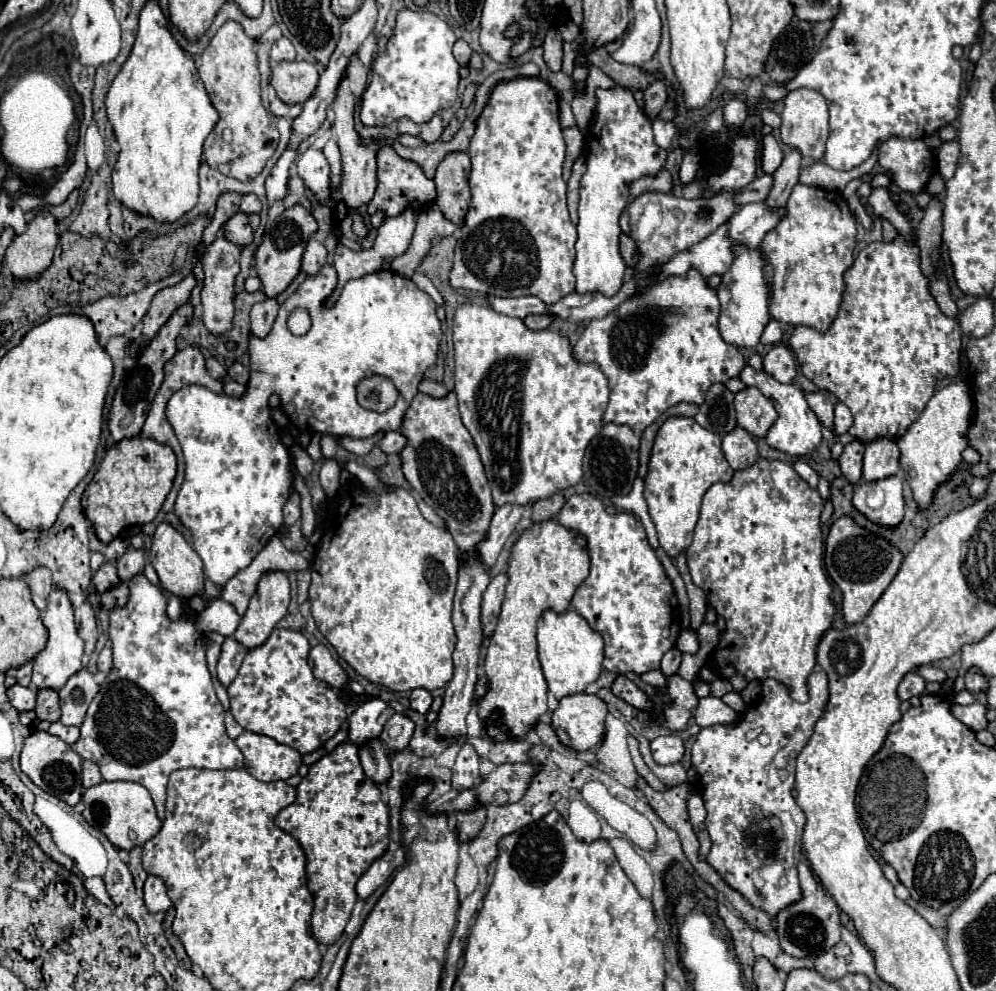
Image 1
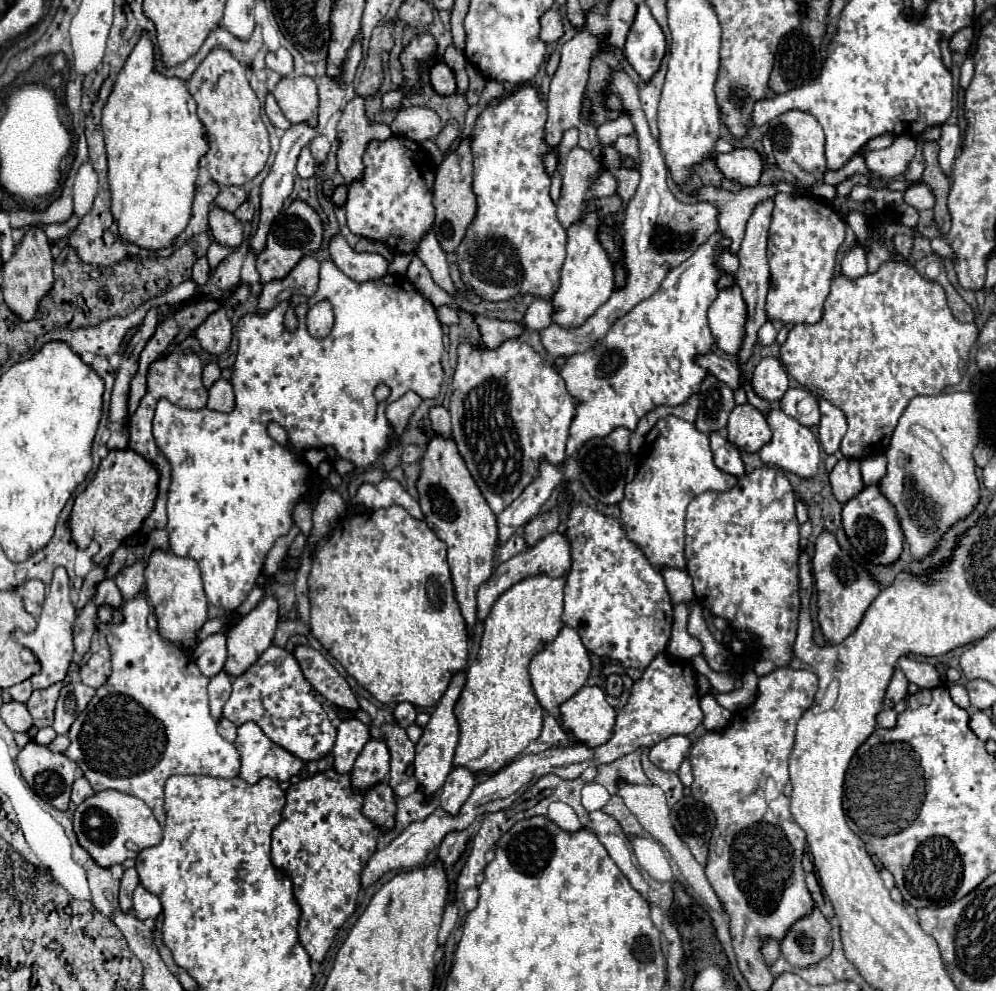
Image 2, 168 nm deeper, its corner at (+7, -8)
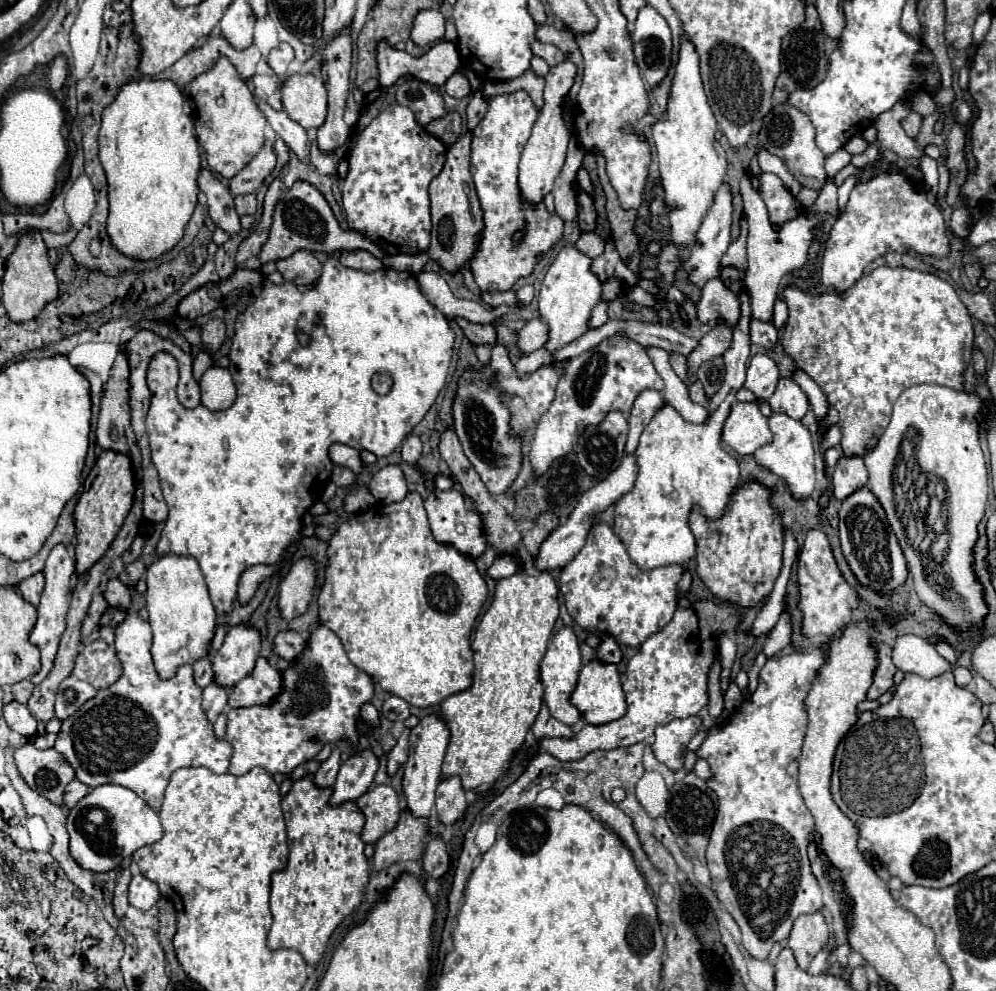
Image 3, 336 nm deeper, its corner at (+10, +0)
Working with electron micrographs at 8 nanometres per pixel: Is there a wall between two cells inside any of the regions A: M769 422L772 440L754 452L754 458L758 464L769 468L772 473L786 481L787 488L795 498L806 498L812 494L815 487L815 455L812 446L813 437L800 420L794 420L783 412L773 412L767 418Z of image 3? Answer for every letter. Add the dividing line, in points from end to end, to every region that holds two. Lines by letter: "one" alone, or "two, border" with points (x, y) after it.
A: one

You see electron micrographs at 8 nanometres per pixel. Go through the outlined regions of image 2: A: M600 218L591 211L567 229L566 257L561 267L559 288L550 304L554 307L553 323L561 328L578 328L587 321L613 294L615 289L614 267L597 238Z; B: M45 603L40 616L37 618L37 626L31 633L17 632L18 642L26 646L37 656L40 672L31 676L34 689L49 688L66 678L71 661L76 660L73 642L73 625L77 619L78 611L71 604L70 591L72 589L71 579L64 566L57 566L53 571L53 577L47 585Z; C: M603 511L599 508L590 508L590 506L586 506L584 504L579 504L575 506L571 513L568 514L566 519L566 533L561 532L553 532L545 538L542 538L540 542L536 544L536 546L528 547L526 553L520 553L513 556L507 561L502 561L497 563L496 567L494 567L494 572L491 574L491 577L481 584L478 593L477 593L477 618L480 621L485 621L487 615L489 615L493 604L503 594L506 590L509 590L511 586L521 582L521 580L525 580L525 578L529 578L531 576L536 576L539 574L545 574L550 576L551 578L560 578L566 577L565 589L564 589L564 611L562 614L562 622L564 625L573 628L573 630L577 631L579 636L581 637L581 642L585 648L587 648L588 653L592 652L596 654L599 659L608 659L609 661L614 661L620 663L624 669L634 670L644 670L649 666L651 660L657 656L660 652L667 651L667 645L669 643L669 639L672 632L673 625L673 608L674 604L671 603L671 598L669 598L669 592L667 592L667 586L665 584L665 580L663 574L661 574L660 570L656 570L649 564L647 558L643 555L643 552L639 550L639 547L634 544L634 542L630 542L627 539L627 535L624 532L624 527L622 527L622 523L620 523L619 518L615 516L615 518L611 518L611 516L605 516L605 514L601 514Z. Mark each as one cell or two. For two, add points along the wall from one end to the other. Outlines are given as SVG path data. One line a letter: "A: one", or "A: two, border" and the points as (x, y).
A: one
B: one
C: two, border (566, 533), (565, 535), (570, 544), (571, 557), (571, 565), (566, 577)

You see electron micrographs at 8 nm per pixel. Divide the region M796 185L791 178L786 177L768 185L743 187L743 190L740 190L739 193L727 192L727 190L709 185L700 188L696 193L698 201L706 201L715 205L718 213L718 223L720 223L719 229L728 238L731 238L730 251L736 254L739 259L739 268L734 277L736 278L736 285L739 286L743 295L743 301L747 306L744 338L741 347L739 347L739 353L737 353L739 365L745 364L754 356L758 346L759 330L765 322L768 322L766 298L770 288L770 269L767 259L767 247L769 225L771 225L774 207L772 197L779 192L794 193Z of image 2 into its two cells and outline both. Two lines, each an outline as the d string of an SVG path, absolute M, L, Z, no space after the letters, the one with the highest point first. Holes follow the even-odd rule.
M789 177L768 185L743 187L739 193L705 185L697 191L696 195L698 201L715 205L718 223L720 223L719 229L731 238L730 251L738 254L746 232L746 224L757 204L779 192L794 193L796 185Z
M767 198L767 200L757 204L746 224L746 232L739 253L736 254L739 259L739 268L734 274L734 277L736 278L736 285L739 286L743 295L743 301L747 306L744 338L741 347L739 347L739 353L737 353L737 362L739 365L745 364L745 362L748 362L754 356L758 346L757 337L759 330L765 322L768 322L766 298L770 288L770 269L767 259L767 247L773 207L772 198Z

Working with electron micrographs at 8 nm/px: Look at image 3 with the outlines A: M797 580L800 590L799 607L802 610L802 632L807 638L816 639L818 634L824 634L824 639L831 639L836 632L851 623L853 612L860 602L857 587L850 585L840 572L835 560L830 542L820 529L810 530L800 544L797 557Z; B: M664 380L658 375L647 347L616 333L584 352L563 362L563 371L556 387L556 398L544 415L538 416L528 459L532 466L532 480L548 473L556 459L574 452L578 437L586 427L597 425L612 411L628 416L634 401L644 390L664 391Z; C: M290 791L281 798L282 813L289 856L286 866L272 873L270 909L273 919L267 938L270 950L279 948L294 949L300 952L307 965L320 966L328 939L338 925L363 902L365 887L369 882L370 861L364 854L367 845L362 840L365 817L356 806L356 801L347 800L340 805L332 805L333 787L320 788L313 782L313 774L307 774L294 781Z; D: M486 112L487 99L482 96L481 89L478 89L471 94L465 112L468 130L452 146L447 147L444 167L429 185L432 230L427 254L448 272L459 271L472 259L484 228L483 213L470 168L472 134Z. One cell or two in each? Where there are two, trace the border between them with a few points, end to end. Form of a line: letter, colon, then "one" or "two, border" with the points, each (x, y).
A: one
B: one
C: one
D: one

